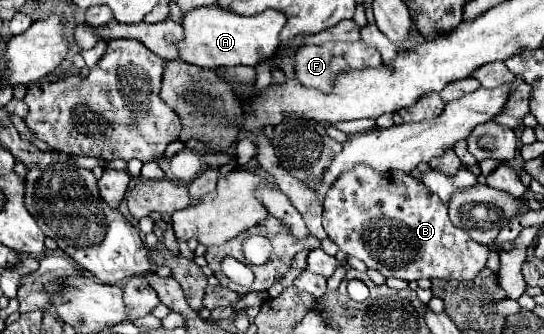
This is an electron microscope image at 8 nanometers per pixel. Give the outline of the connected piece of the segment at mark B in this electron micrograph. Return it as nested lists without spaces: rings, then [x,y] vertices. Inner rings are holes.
[[[356,166],[350,174],[342,174],[334,184],[334,190],[326,194],[324,206],[324,230],[328,238],[348,256],[362,260],[368,268],[378,270],[382,276],[402,278],[406,282],[420,278],[442,280],[474,280],[484,268],[488,258],[488,246],[474,242],[466,230],[456,228],[448,218],[446,204],[440,202],[422,182],[408,174],[374,174],[368,166]]]

